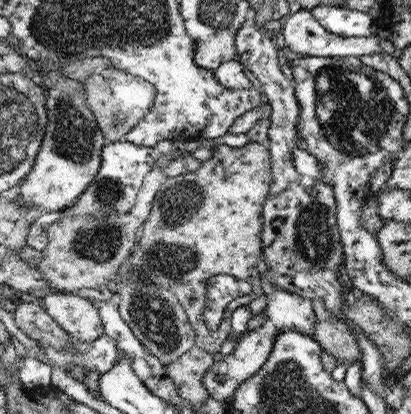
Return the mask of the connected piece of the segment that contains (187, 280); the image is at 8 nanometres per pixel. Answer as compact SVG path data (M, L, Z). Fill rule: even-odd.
M251 141L243 147L229 147L225 144L217 145L211 159L203 161L201 168L198 168L195 172L184 174L181 177L169 177L167 181L161 186L159 192L157 192L157 195L155 196L153 208L151 209L151 216L149 216L149 219L146 220L143 224L143 236L141 240L134 246L133 251L131 251L131 255L129 255L129 259L127 259L127 263L123 265L123 269L121 269L117 276L114 277L113 284L117 283L118 285L123 277L127 277L132 281L135 279L141 279L146 283L155 283L160 287L170 290L178 298L180 305L186 310L191 326L197 330L196 345L199 348L205 349L211 354L216 353L221 348L227 347L227 342L229 338L231 338L229 332L232 333L231 320L233 312L229 312L228 324L227 326L225 326L225 324L221 324L221 330L209 329L208 326L205 326L204 323L204 300L206 300L206 293L208 292L208 281L210 278L217 275L230 275L235 278L250 282L252 284L252 290L255 292L255 294L253 294L253 298L259 298L259 296L261 296L261 294L259 294L259 292L257 292L255 289L255 283L253 283L253 280L260 280L260 284L262 285L262 288L264 288L265 284L260 278L259 270L261 248L263 248L263 246L261 246L261 230L263 230L263 206L265 201L267 201L269 190L272 189L273 181L272 154L269 152L269 149L265 144Z

